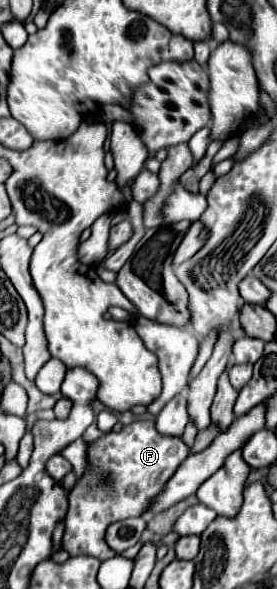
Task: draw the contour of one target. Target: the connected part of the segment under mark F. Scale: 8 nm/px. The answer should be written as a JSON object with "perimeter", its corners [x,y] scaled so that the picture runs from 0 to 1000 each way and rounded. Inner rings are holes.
{"perimeter":[[[484,715],[433,735],[404,732],[325,752],[325,786],[339,803],[310,806],[296,820],[267,823],[253,834],[253,864],[238,874],[224,932],[253,942],[325,942],[361,952],[412,946],[419,939],[375,919],[390,891],[433,881],[505,878],[542,857],[542,847],[585,834],[599,817],[671,776],[679,756],[657,742],[592,742],[563,732],[556,715]],[[368,800],[404,806],[412,823],[368,823]]]}

